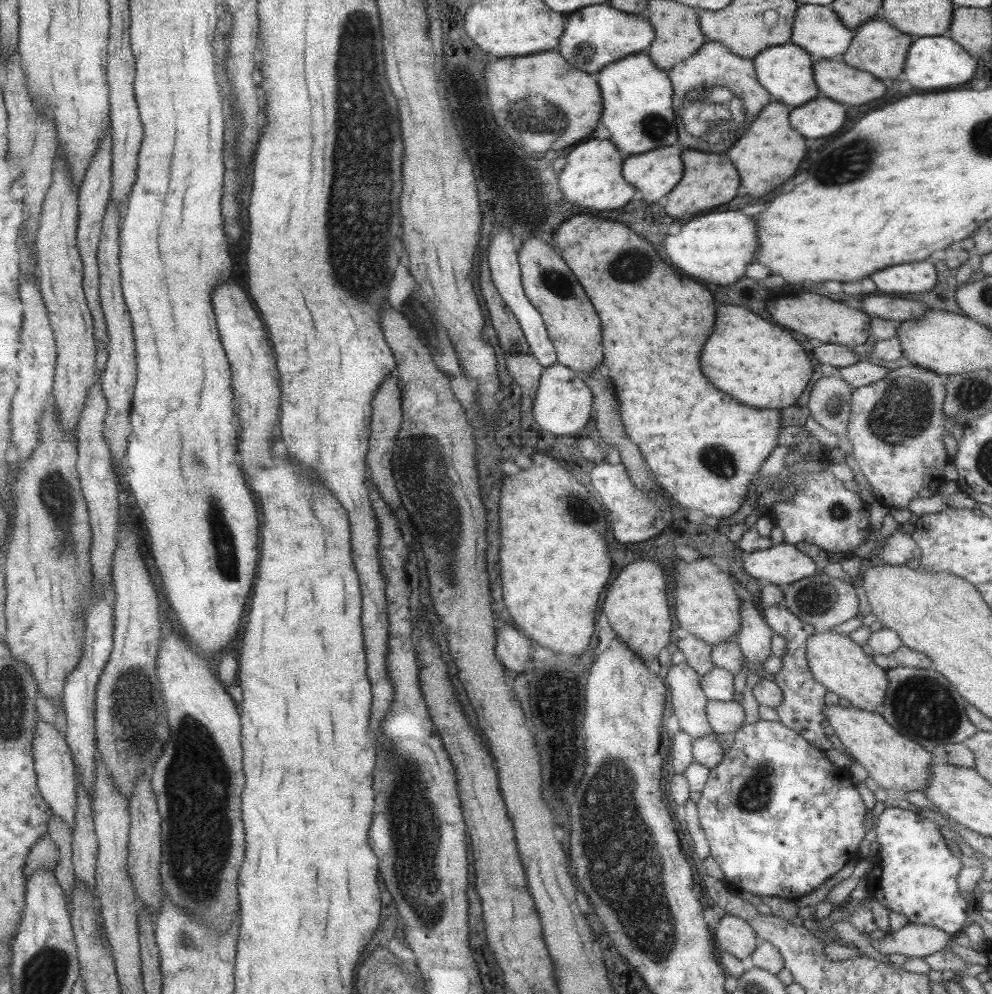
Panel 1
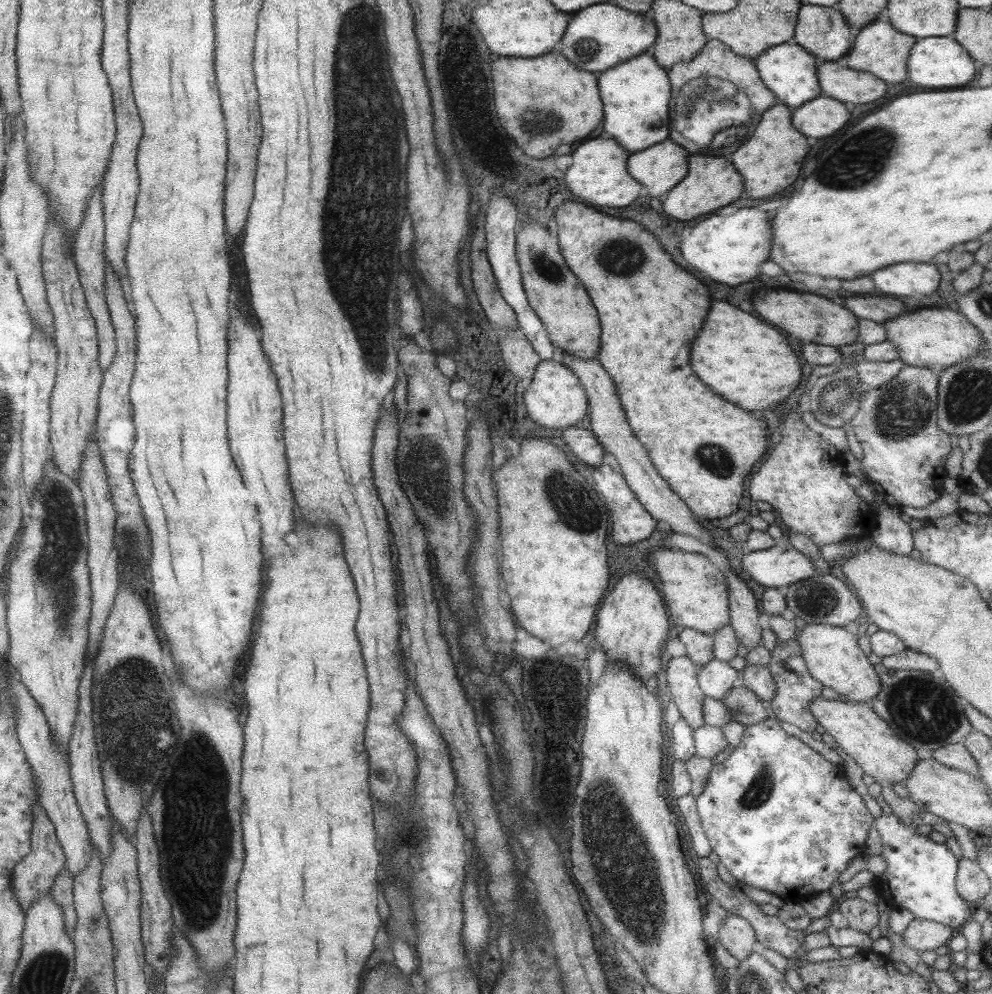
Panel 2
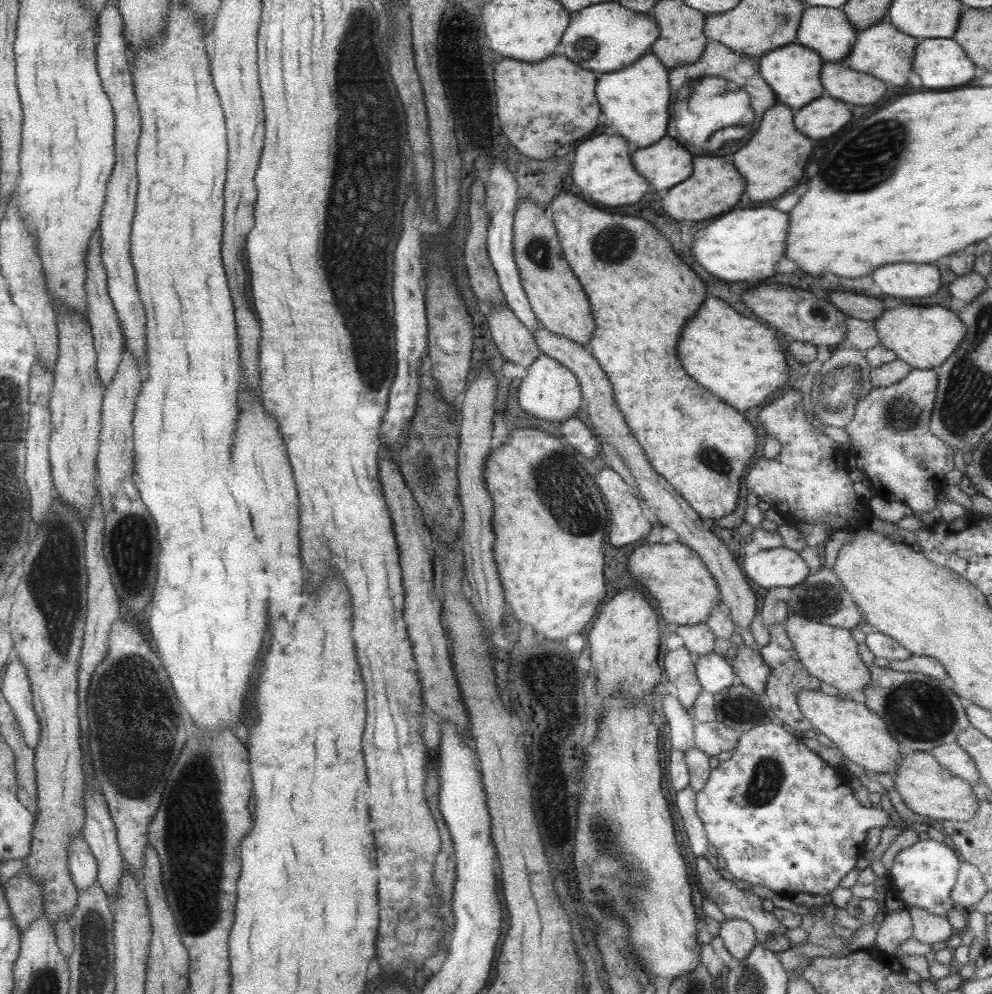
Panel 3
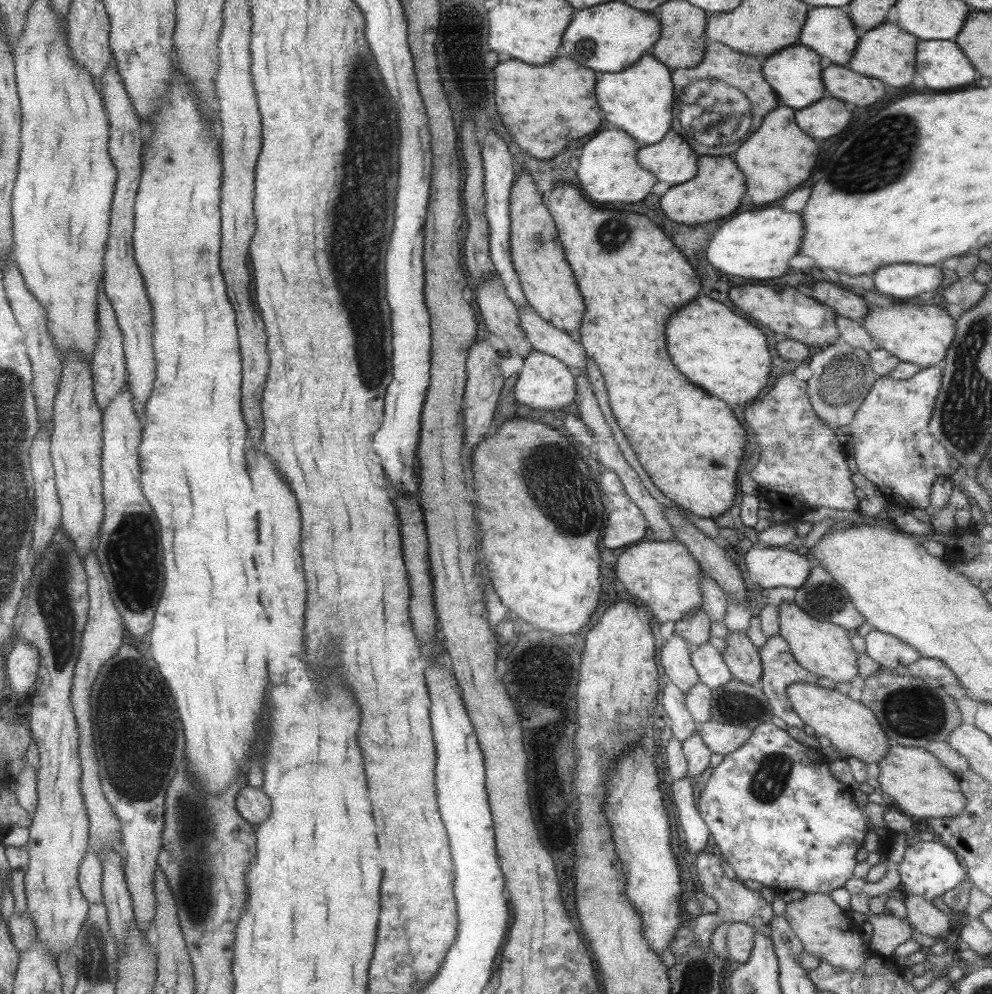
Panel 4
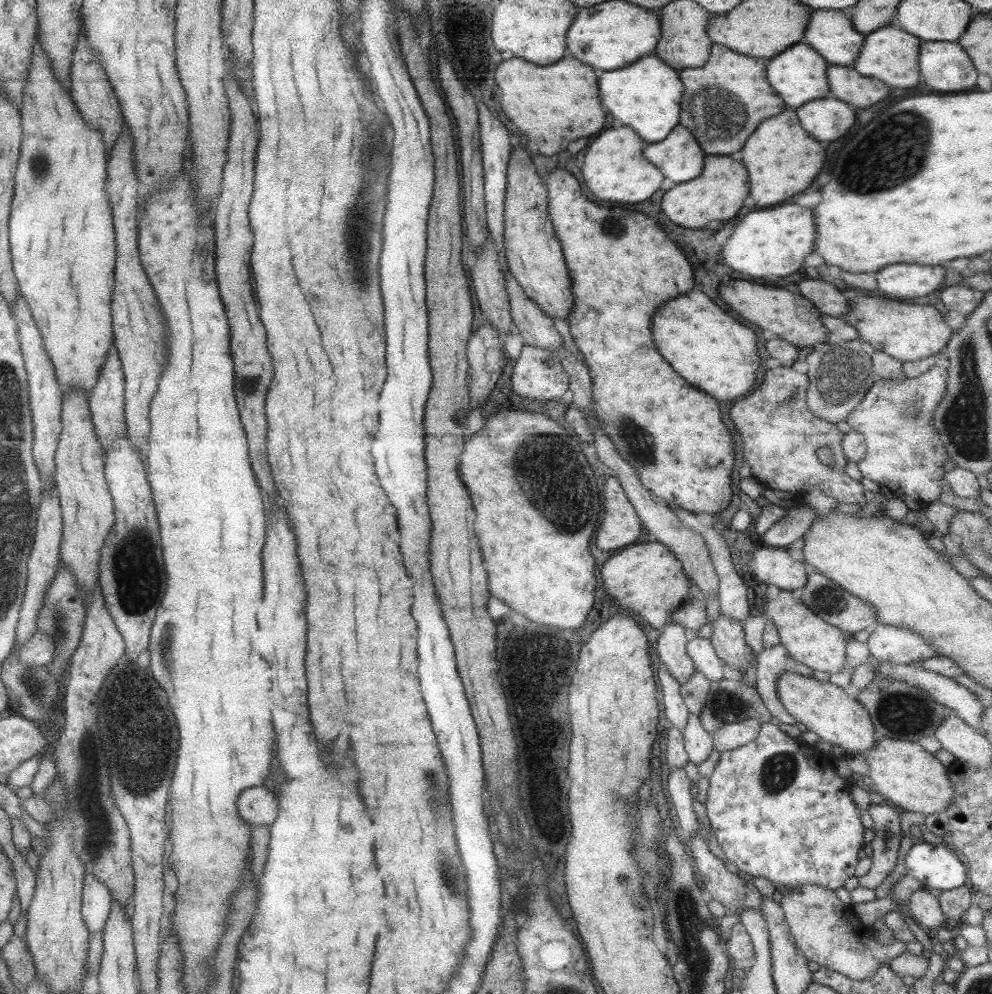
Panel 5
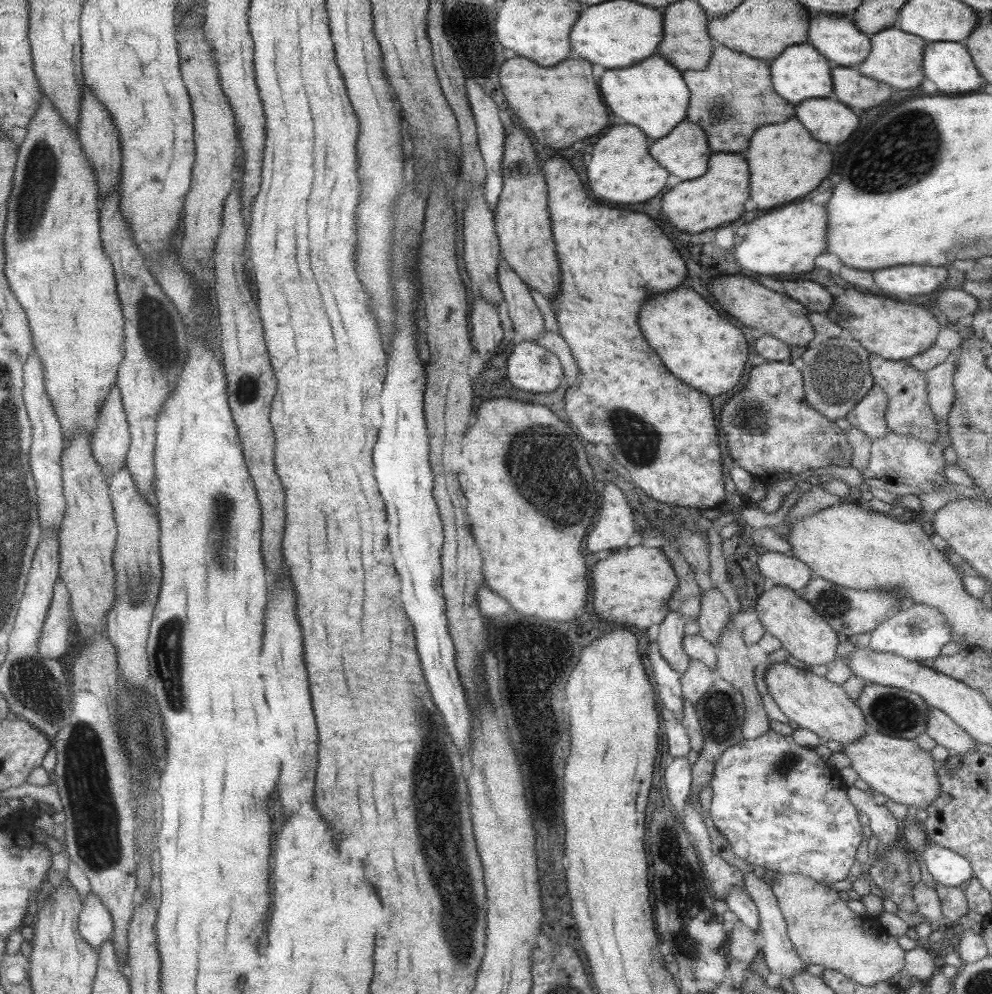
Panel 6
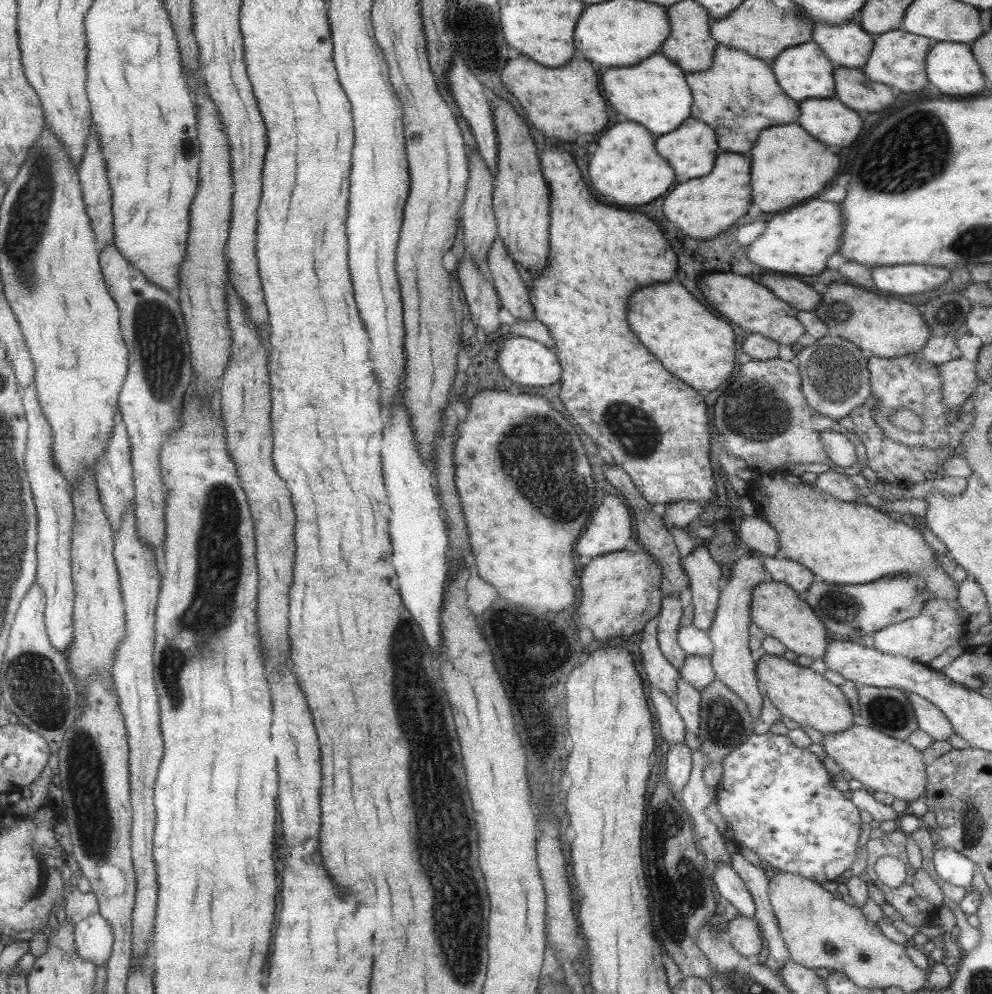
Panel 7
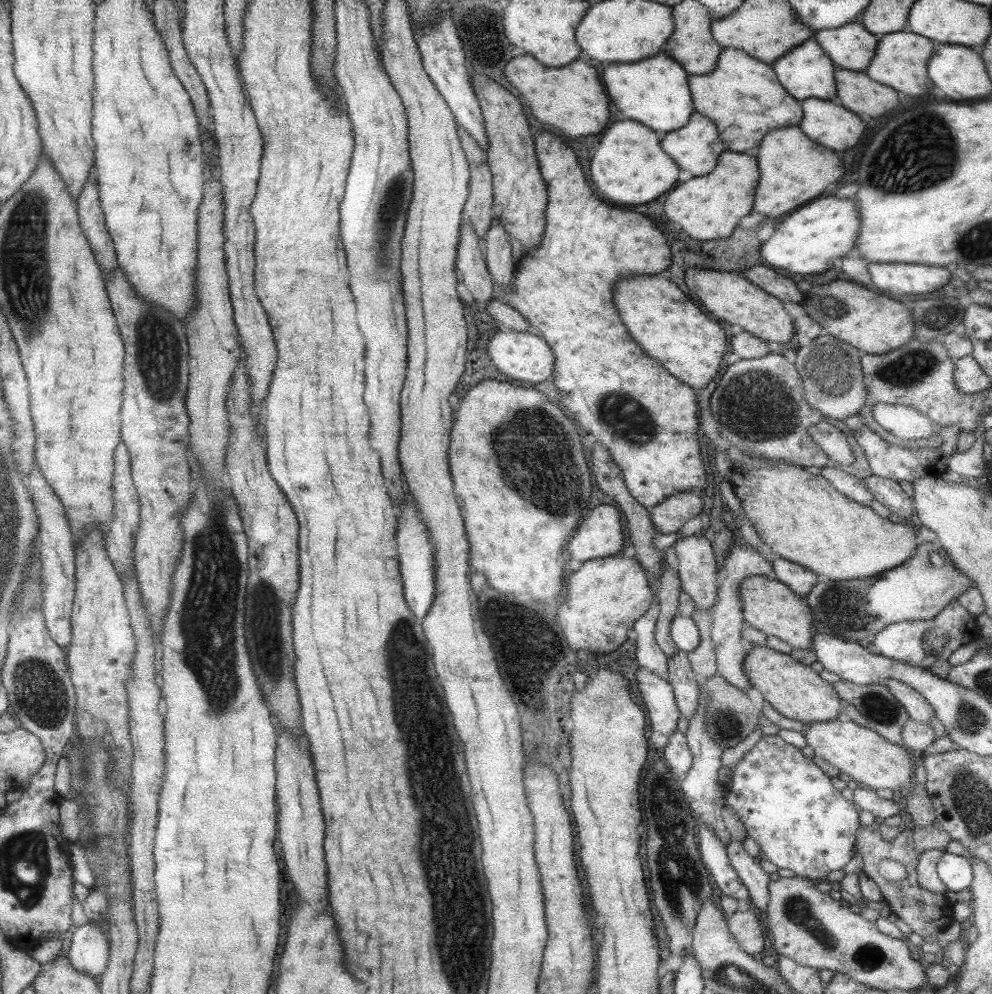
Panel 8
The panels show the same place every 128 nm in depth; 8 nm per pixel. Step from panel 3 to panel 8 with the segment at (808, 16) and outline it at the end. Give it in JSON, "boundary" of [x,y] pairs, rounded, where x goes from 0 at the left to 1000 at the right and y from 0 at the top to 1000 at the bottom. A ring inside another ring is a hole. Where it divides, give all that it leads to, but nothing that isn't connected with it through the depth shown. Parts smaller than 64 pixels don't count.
{"boundary":[[[862,20],[840,30],[824,30],[820,38],[840,64],[866,72],[874,68],[885,42],[882,35],[870,30]]]}

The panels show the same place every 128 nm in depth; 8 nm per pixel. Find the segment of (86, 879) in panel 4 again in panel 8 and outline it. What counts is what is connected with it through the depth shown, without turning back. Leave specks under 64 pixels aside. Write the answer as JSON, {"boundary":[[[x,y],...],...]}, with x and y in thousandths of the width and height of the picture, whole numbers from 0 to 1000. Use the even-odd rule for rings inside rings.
{"boundary":[[[92,927],[76,933],[71,940],[69,965],[73,974],[99,984],[109,971],[107,942]]]}

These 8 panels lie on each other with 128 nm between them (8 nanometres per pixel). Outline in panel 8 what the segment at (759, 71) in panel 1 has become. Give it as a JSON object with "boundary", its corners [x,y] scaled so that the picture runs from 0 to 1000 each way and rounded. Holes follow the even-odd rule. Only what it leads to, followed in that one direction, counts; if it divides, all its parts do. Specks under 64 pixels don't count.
{"boundary":[[[814,38],[811,42],[801,46],[797,52],[793,52],[789,58],[785,58],[779,64],[779,70],[783,74],[785,85],[803,101],[811,101],[811,99],[822,97],[822,99],[840,103],[844,99],[842,80],[840,80],[840,64],[834,58],[834,54],[830,54],[830,50],[826,48],[826,44],[820,38]]]}

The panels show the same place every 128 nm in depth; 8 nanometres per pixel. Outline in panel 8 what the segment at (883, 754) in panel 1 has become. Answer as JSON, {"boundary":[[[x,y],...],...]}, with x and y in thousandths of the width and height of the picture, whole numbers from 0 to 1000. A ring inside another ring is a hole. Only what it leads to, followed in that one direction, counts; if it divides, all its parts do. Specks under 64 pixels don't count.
{"boundary":[[[761,649],[749,662],[749,677],[756,690],[764,694],[770,704],[785,718],[807,727],[832,726],[844,722],[850,708],[838,687],[828,683],[816,669],[802,666],[797,660],[787,658],[771,649]]]}

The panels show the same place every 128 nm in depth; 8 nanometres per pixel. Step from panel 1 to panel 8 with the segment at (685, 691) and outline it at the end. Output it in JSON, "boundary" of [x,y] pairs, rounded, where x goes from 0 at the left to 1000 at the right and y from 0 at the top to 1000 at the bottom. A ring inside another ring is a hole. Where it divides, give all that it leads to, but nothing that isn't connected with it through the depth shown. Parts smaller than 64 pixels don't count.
{"boundary":[[[674,567],[668,568],[664,578],[664,594],[660,596],[664,616],[659,630],[659,643],[672,662],[676,662],[683,653],[674,640],[674,629],[683,616],[684,596],[686,590],[681,574]]]}

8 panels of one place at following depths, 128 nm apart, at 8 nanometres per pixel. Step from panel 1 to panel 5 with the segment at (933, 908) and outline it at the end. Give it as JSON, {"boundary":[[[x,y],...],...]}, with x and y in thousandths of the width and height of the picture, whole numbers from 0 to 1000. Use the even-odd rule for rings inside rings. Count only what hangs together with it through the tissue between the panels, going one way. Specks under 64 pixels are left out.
{"boundary":[[[936,842],[928,848],[919,849],[911,862],[914,880],[923,883],[929,893],[938,891],[949,896],[959,895],[974,888],[976,875],[970,866],[971,864],[959,853]]]}

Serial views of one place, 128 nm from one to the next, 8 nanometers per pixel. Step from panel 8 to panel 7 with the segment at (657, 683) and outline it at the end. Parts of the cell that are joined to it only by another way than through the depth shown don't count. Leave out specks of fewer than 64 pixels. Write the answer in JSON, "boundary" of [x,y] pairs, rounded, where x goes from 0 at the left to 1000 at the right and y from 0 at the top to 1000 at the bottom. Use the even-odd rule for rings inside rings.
{"boundary":[[[654,689],[654,704],[656,712],[660,714],[658,720],[664,728],[664,738],[667,741],[668,748],[677,749],[681,746],[689,745],[692,735],[690,726],[682,716],[678,703],[669,699],[664,693]]]}

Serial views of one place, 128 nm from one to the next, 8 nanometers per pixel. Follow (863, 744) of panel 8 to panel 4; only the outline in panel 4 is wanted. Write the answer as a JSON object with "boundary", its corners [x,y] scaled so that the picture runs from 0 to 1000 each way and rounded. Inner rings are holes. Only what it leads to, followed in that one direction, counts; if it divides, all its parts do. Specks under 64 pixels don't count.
{"boundary":[[[900,749],[892,761],[883,767],[886,790],[884,796],[894,799],[902,807],[902,813],[925,827],[935,823],[951,823],[964,820],[973,811],[966,792],[964,780],[953,773],[931,753]]]}

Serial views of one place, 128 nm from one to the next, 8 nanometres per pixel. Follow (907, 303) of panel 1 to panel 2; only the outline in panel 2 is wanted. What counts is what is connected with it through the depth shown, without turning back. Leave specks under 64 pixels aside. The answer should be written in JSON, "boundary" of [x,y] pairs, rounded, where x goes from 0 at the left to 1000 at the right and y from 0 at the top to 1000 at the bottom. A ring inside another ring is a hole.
{"boundary":[[[877,295],[877,298],[858,298],[854,300],[850,300],[850,308],[857,312],[864,321],[873,321],[880,322],[880,324],[890,325],[894,322],[898,322],[898,320],[904,320],[904,318],[908,318],[908,315],[912,314],[912,309],[910,308],[910,304],[906,304],[906,302],[902,302],[902,300],[886,300],[886,298],[896,298],[889,297],[885,295]]]}

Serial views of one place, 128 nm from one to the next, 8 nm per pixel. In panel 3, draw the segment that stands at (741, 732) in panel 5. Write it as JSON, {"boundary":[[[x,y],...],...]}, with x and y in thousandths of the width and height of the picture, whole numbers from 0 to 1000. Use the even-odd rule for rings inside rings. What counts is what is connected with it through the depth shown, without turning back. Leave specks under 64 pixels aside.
{"boundary":[[[723,724],[700,727],[700,751],[715,761],[741,753],[745,737]]]}

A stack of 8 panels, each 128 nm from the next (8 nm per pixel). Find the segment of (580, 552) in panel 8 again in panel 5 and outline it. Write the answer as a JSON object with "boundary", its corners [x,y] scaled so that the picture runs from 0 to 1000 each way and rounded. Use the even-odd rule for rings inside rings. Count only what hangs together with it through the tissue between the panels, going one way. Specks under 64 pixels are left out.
{"boundary":[[[613,476],[610,485],[605,485],[608,516],[604,533],[600,537],[600,547],[604,553],[630,551],[638,548],[646,535],[647,528],[642,517],[628,495],[625,485]]]}

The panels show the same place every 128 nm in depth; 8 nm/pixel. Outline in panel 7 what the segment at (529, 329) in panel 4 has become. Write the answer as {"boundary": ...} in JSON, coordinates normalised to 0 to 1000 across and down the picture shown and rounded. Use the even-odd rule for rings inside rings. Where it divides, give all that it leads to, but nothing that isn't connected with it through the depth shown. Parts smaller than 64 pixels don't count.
{"boundary":[[[499,238],[490,256],[490,270],[495,275],[506,313],[513,314],[518,322],[539,322],[532,292],[517,266],[507,242]]]}

